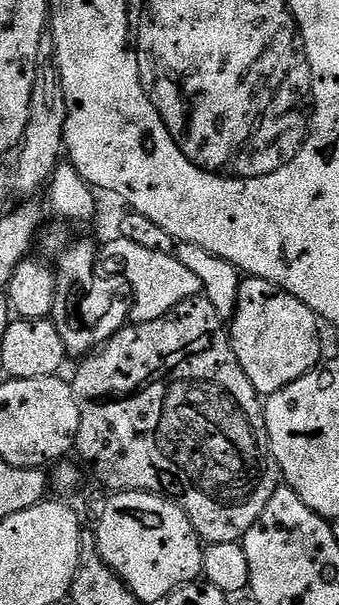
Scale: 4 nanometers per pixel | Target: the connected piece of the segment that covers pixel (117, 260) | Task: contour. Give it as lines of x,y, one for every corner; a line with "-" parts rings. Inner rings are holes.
121,235
115,236
106,246
98,249
98,271
107,279
121,279
134,292
134,307
130,310
130,321
136,325
152,323
168,315
180,303
202,293
200,279
188,271
174,253
148,251
137,243
128,243

